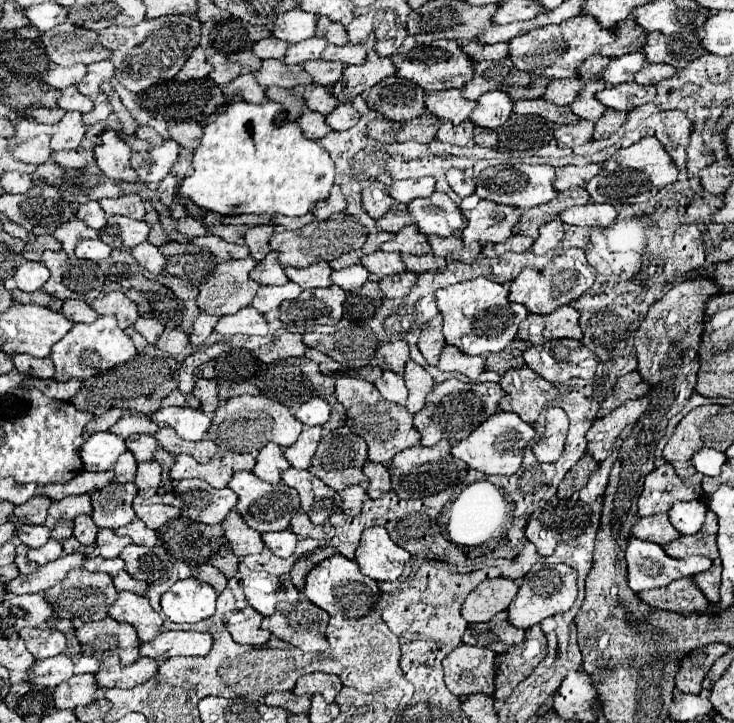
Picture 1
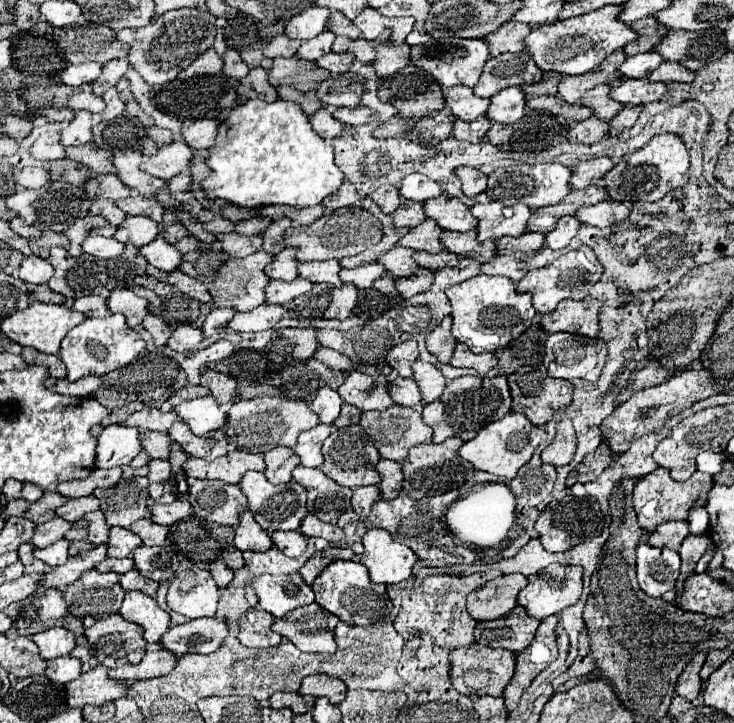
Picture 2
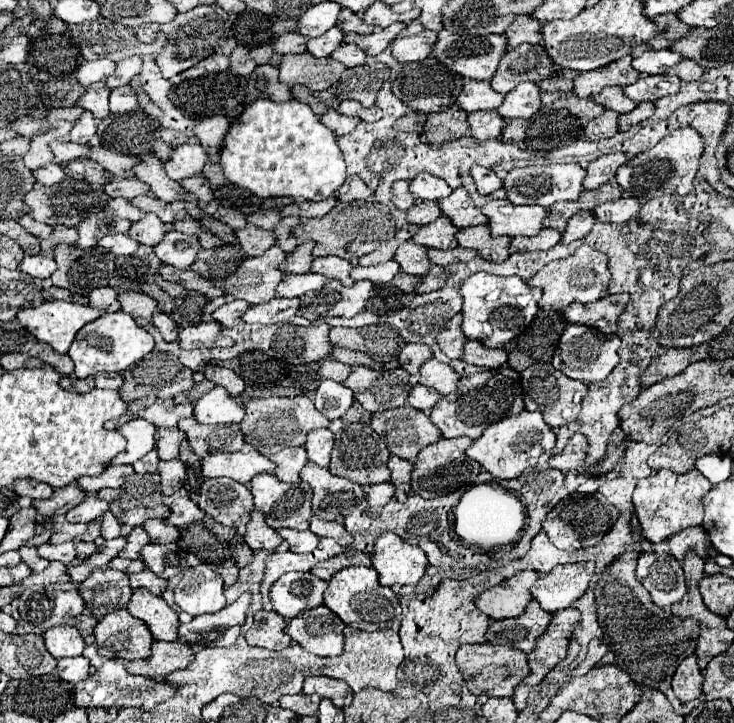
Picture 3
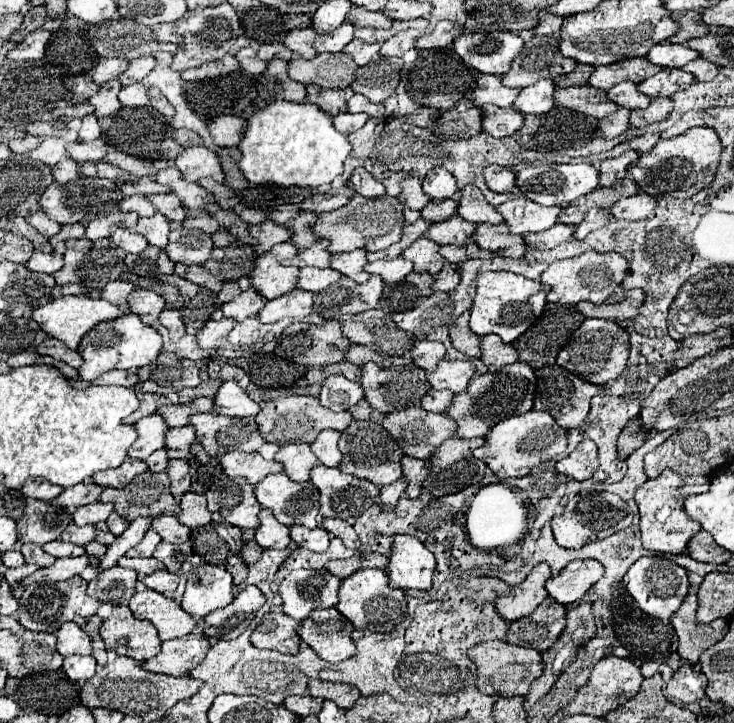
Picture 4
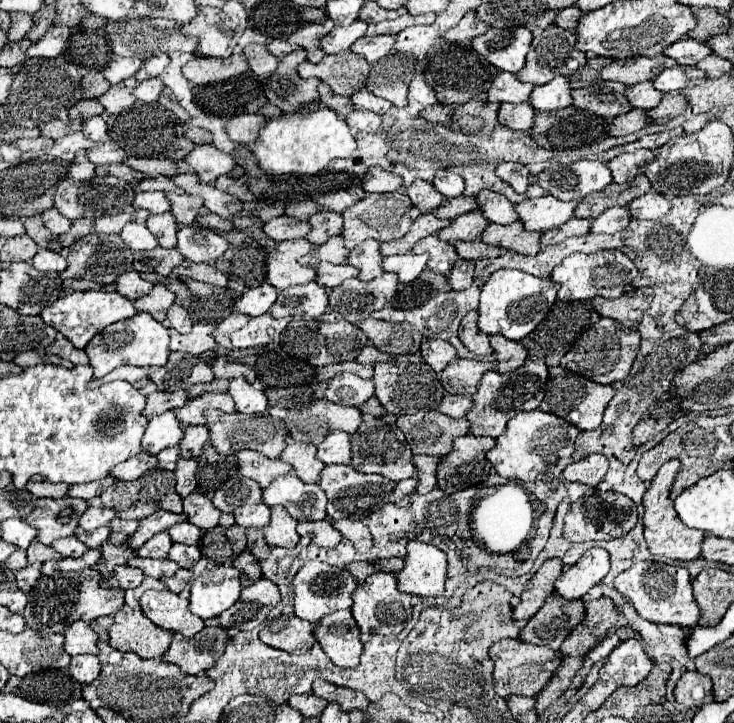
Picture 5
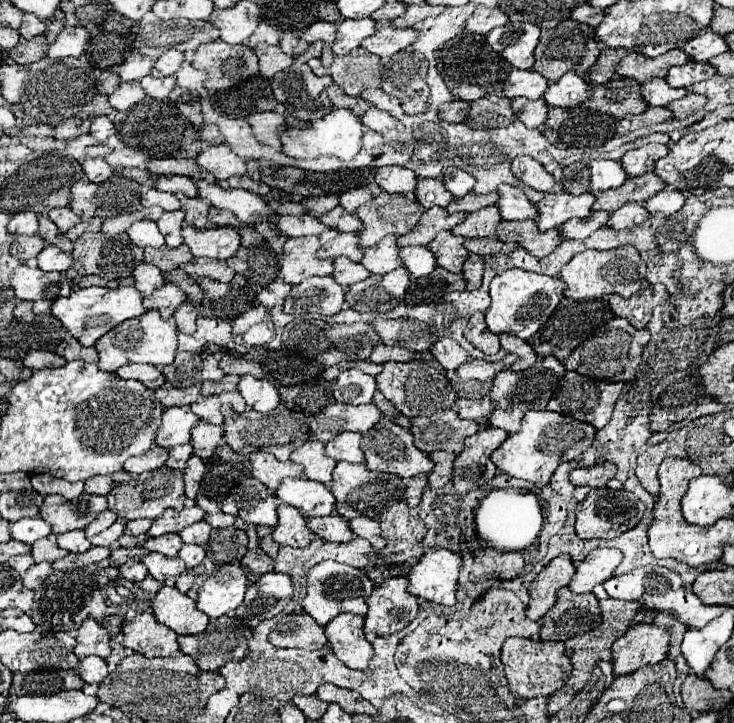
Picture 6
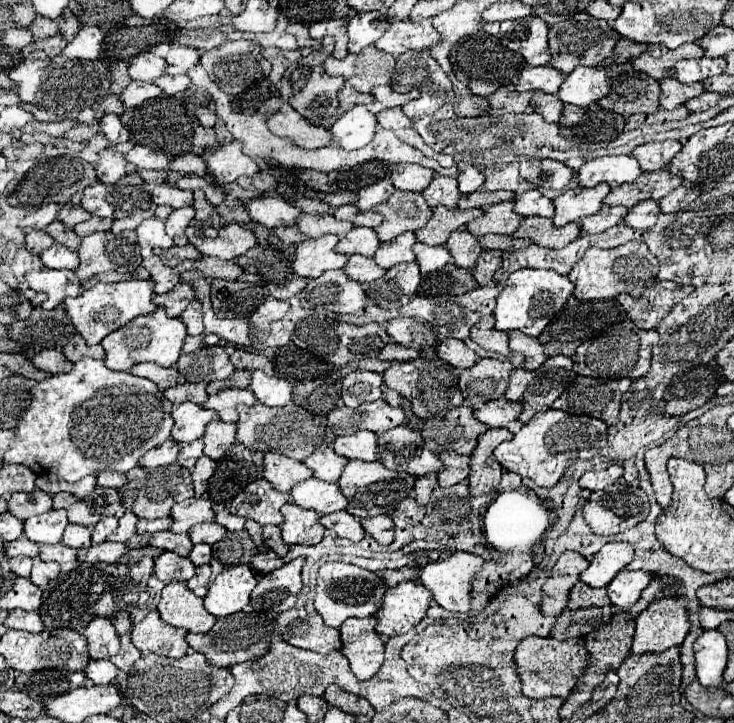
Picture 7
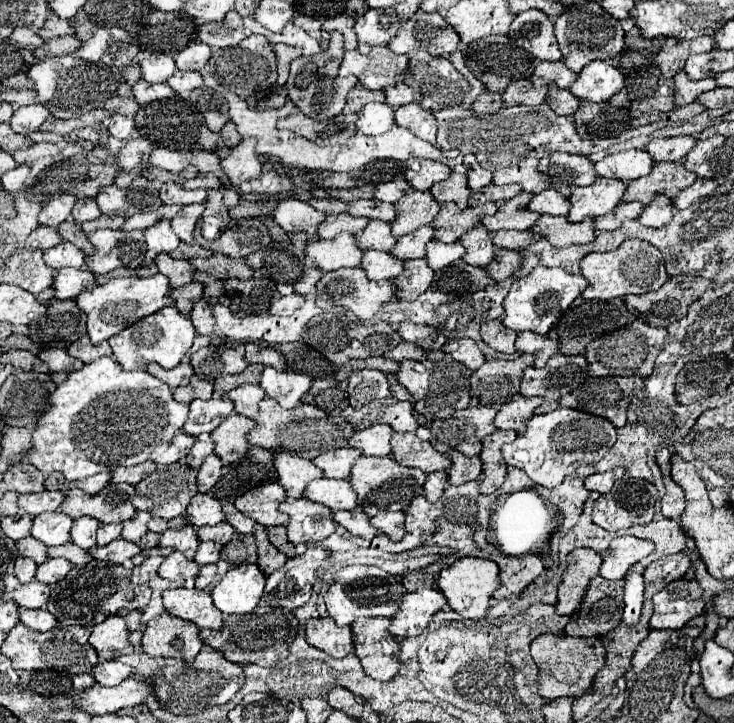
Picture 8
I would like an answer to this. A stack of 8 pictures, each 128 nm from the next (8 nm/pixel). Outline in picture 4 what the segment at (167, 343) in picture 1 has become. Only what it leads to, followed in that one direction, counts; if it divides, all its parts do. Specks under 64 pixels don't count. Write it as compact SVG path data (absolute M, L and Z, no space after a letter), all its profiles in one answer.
M220 318L220 320L208 320L204 324L204 328L196 334L198 336L198 344L202 348L214 348L214 350L224 350L228 348L228 332L234 328L236 320L234 318Z

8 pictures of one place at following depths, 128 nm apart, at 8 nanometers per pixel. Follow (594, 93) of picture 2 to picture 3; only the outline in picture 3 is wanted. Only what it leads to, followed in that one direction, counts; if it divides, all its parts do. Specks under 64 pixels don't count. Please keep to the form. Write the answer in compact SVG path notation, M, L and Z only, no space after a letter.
M606 86L600 94L594 96L594 100L596 100L598 104L606 106L608 110L618 112L618 114L626 114L626 112L634 110L634 106L636 106L634 100L626 98L624 88L620 88L620 86Z

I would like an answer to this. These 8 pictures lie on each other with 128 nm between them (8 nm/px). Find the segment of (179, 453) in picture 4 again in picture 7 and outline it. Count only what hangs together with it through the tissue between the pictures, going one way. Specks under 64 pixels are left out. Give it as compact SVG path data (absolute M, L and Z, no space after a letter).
M212 420L204 434L204 454L212 460L220 460L236 444L236 424Z

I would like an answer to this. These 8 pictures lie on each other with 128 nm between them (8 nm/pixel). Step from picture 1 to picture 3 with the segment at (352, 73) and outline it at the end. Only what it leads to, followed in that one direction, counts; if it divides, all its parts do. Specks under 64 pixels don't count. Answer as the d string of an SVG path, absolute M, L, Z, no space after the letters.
M424 30L420 34L394 40L392 52L400 62L418 62L418 60L424 60L430 56L434 42L438 42L438 32Z

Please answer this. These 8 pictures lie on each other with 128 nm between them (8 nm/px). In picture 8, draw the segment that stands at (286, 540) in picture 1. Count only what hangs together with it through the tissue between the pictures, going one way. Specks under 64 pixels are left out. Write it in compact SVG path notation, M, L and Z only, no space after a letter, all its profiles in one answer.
M362 508L334 512L334 520L340 526L344 526L348 532L352 532L354 536L360 536L364 540L372 540L378 534L378 530L374 530L374 526L370 526L370 516L366 512L362 512Z

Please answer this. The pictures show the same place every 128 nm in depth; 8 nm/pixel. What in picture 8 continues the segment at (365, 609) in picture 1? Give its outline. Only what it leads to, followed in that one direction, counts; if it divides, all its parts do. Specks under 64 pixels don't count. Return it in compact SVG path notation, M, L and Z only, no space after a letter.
M420 586L416 592L408 592L400 604L398 614L392 618L390 632L398 638L418 636L430 624L436 612L446 604L446 596L438 588Z

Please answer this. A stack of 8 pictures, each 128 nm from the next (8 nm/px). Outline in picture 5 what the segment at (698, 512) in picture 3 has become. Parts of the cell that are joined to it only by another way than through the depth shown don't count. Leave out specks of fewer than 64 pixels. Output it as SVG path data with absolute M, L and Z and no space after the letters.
M670 460L664 462L658 470L658 474L654 476L654 480L650 482L650 488L644 494L644 538L646 544L650 548L650 552L654 556L662 556L662 558L670 558L670 560L698 560L700 552L702 552L702 530L694 530L688 528L680 522L676 510L674 510L674 500L670 498L670 490L674 480L680 474L680 462L678 460Z

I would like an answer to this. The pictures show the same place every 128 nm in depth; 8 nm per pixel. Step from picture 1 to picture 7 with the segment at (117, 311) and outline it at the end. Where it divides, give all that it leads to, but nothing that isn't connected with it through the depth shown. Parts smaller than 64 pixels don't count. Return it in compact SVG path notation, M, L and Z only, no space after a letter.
M184 282L178 284L174 290L170 290L166 294L158 294L154 298L154 302L158 306L166 308L168 316L180 316L182 310L186 310L190 300L194 300L194 288L190 284L184 284Z

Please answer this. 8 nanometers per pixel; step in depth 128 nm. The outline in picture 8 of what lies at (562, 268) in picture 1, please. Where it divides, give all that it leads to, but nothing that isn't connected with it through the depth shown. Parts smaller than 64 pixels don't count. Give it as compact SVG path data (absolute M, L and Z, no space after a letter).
M638 238L622 242L612 252L604 252L604 254L592 252L584 256L580 262L580 270L582 270L582 276L588 278L590 282L588 288L582 292L582 296L588 300L612 300L626 294L646 294L646 292L658 290L670 278L666 274L662 252L650 242L642 242Z

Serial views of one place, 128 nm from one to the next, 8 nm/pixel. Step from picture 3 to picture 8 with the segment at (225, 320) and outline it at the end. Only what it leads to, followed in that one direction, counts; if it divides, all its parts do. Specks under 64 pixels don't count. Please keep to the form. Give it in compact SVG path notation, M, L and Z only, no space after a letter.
M308 270L296 284L294 284L294 290L298 294L310 294L316 290L316 282L322 278L322 270Z

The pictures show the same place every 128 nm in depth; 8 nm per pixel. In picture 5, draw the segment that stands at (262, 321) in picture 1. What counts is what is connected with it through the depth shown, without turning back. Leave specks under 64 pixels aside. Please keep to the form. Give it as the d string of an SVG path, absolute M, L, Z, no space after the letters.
M318 282L290 286L278 294L270 312L274 318L284 318L284 316L318 318L318 316L330 312L328 290L326 290L326 286L318 286Z

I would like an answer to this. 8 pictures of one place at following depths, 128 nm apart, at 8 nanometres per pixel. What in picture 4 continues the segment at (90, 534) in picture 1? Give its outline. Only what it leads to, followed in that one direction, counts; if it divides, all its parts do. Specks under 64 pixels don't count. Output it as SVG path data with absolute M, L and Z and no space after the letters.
M112 512L112 514L108 516L106 524L108 524L108 530L110 530L112 534L116 534L116 536L120 536L120 534L130 526L130 522L128 522L128 520L124 520L122 516L118 516L116 512Z

